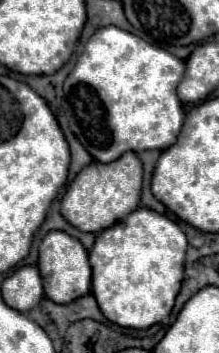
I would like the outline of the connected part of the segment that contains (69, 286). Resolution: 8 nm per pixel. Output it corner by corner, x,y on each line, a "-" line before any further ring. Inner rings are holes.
53,230
49,232
41,246
39,246
39,264
37,264
41,278
43,278
43,288
45,296
57,304
69,304
91,290
91,266
87,260
87,250
81,246
79,240
71,238
65,232

